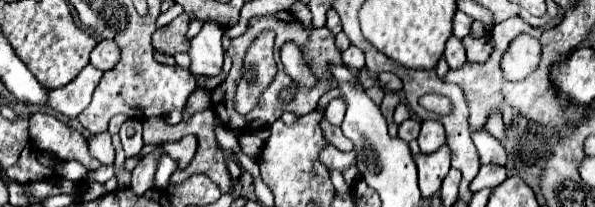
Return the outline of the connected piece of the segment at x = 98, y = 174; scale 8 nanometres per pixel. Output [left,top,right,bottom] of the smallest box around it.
[88,165,114,183]

